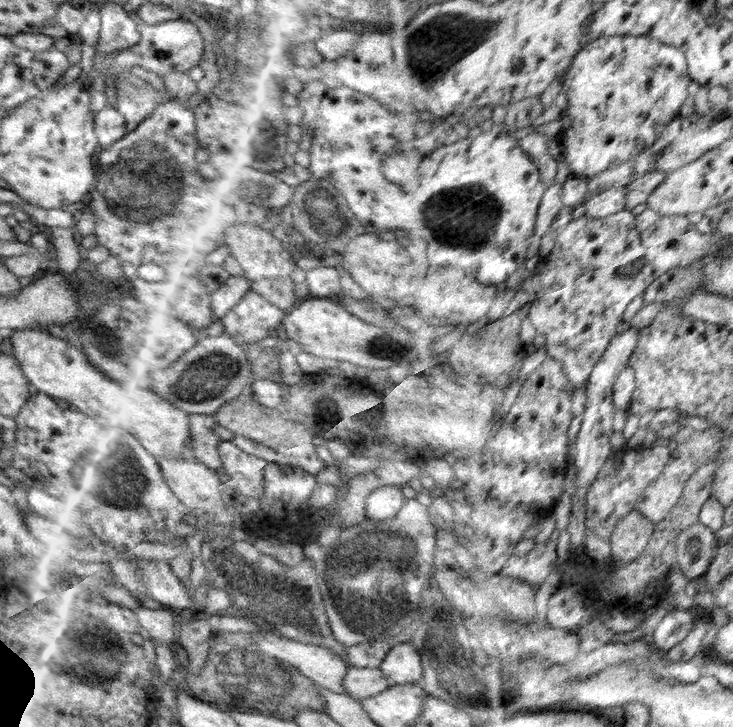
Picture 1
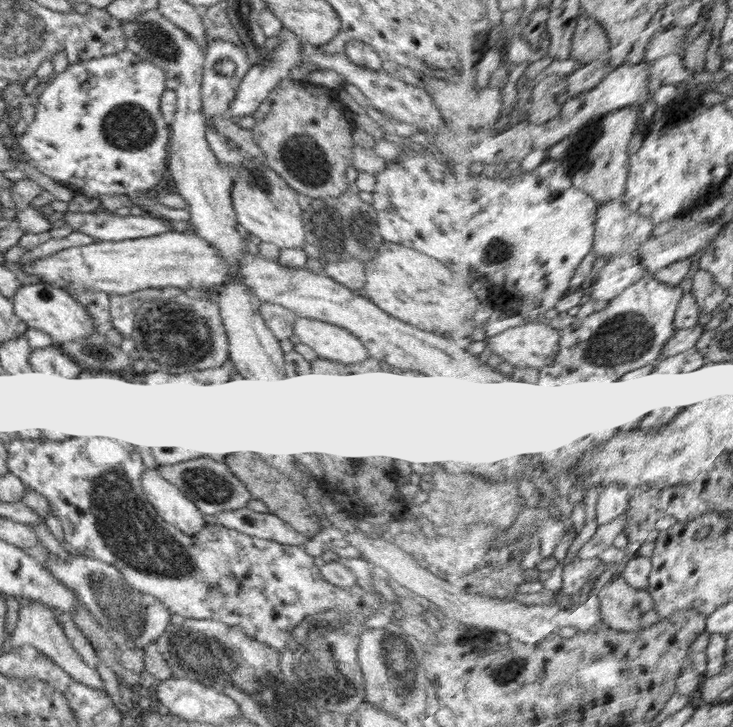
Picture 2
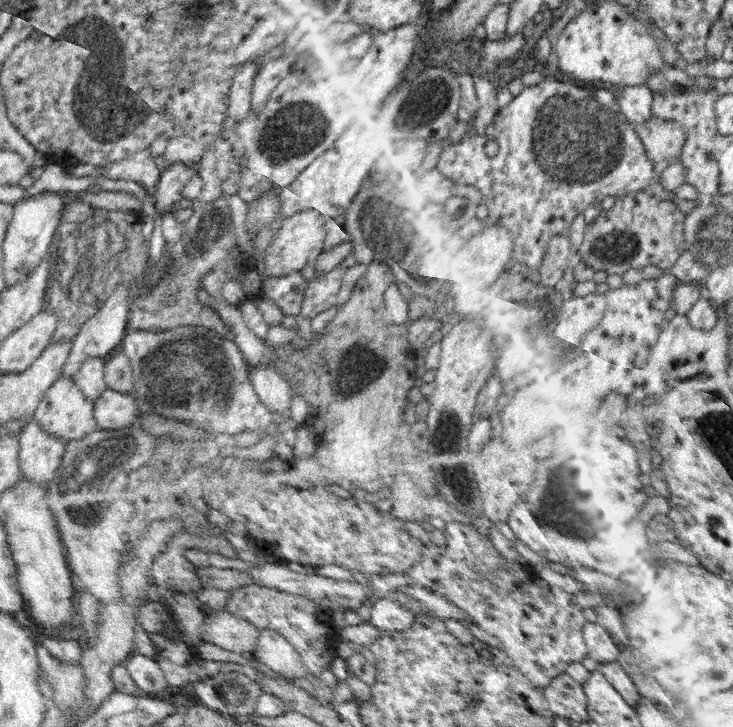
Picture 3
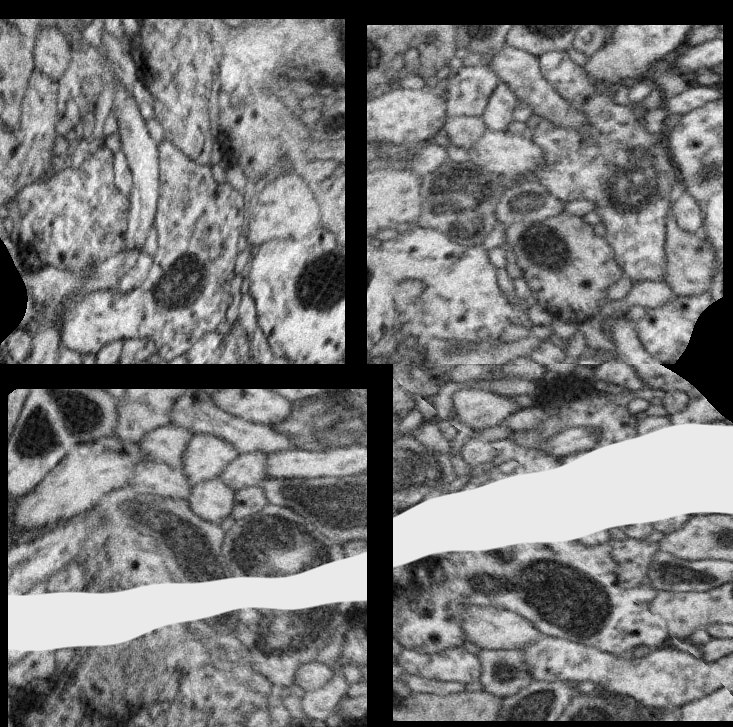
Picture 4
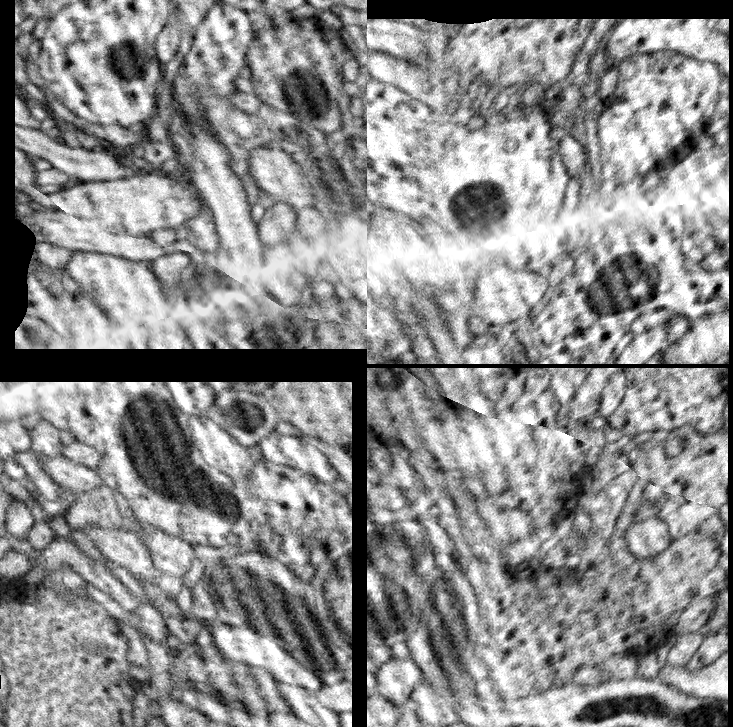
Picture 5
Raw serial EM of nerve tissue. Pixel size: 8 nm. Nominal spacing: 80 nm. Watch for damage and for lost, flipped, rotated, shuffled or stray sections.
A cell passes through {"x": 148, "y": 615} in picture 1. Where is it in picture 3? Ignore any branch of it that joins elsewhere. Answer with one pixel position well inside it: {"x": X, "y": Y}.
{"x": 141, "y": 168}

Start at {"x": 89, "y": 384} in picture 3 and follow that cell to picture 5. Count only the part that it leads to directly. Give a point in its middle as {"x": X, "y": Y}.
{"x": 345, "y": 697}

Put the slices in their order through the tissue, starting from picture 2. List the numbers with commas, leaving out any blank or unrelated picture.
2, 5, 4, 1, 3

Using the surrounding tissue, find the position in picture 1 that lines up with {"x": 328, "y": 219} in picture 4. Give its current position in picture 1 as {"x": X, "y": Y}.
{"x": 426, "y": 269}

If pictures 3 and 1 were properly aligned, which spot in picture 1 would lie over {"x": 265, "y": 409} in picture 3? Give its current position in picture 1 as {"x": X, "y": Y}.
{"x": 409, "y": 508}

